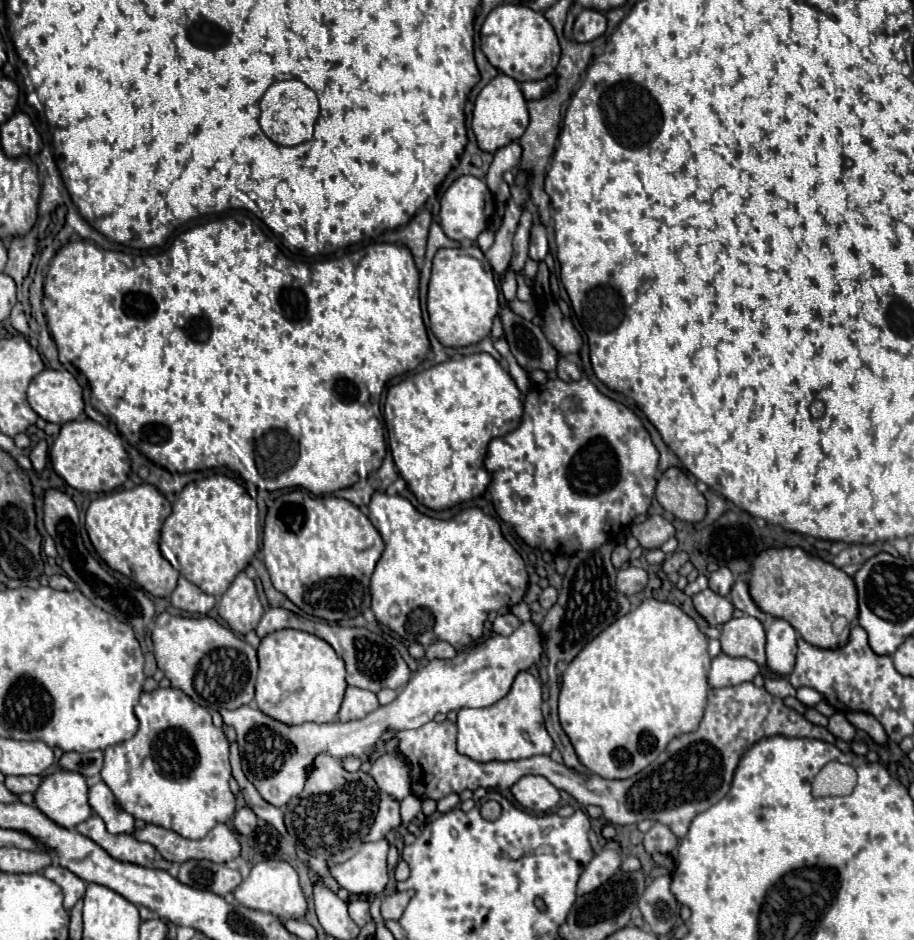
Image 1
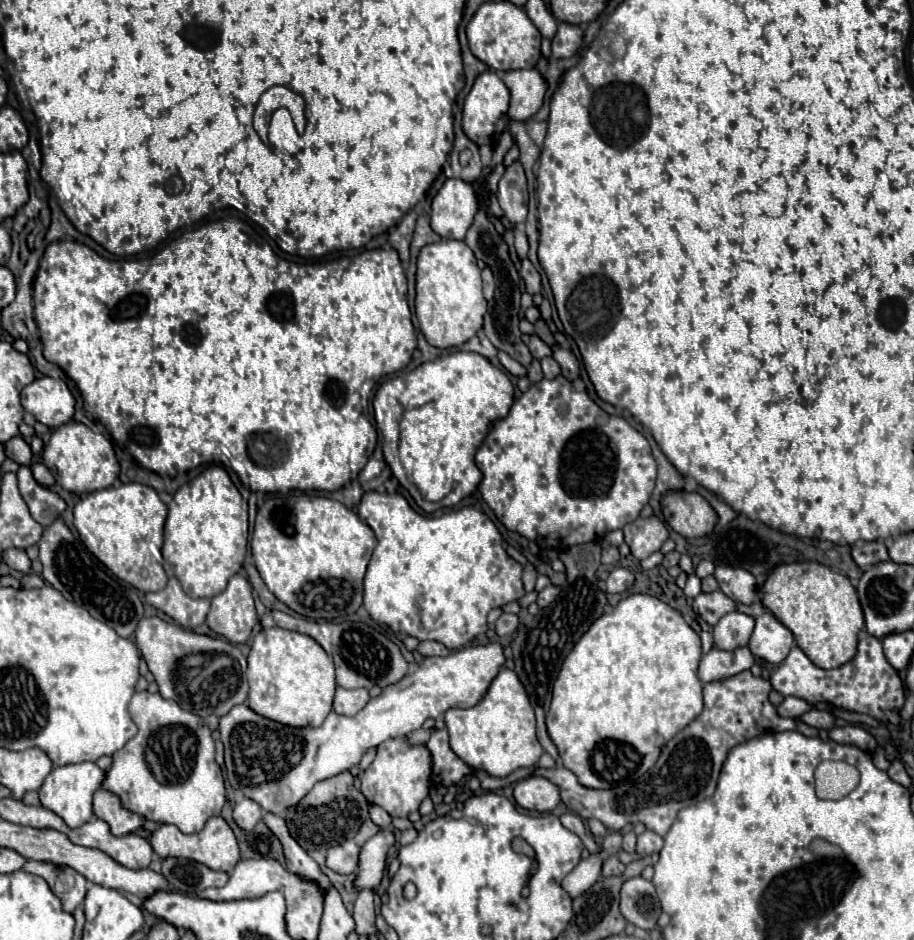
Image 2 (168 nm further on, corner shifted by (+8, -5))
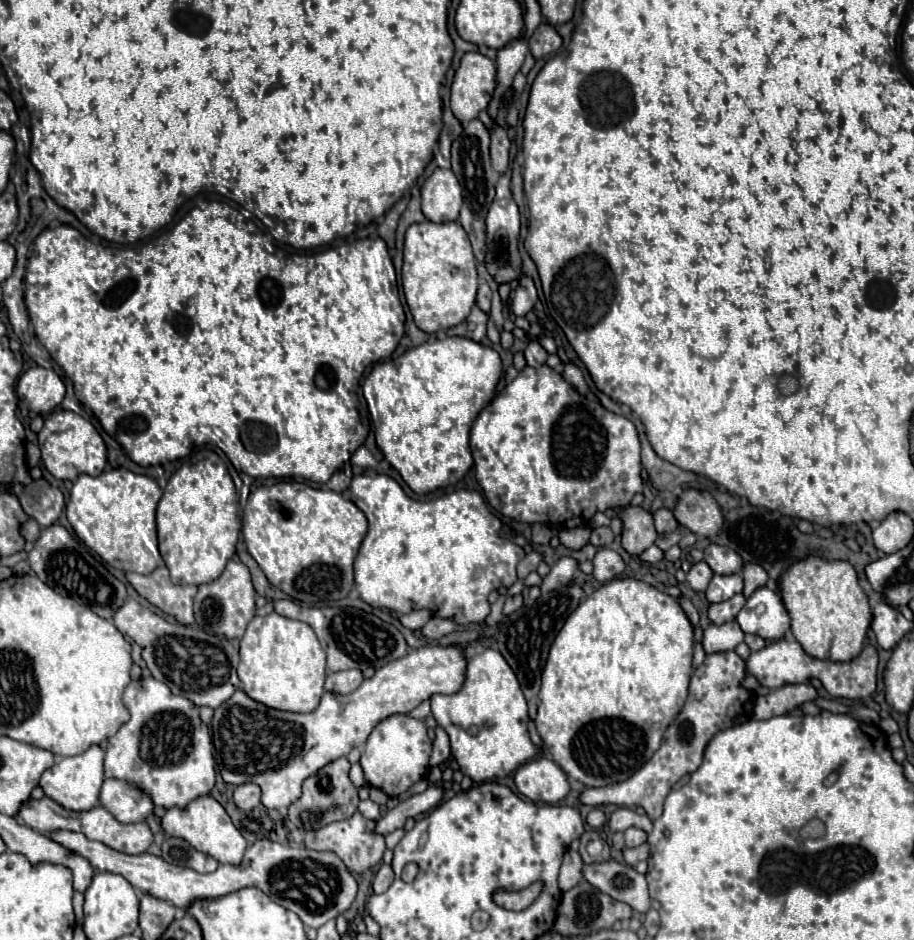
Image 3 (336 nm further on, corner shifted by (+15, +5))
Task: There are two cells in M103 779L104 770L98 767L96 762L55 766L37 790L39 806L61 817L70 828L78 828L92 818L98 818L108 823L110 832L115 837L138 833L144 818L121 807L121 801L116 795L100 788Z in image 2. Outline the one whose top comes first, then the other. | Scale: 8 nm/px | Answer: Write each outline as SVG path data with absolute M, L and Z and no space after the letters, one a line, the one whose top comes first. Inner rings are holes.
M96 762L55 766L37 790L39 806L61 817L68 827L78 828L95 818L92 805L93 793L100 788L103 779L104 770L98 767Z
M102 788L93 793L92 805L95 818L108 823L115 837L138 833L145 821L140 815L121 807L120 799Z

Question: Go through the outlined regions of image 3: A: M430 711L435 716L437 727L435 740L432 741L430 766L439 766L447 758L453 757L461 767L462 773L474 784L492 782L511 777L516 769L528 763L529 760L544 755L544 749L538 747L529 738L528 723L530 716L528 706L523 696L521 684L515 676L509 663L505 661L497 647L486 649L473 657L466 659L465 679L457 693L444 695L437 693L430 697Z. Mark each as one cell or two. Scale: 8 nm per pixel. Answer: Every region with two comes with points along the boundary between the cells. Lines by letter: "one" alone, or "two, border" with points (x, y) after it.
A: two, border (437, 726), (448, 737), (451, 756)

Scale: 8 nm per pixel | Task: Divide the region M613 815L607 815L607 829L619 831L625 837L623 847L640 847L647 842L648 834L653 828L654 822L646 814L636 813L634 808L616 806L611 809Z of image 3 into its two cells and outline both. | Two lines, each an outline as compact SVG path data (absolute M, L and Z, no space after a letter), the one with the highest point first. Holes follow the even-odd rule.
M616 806L611 811L613 815L607 815L607 829L611 827L611 831L619 831L619 834L622 834L627 829L635 827L649 834L653 828L652 819L646 814L639 815L634 808Z
M631 827L622 833L622 837L625 837L625 843L622 844L623 847L631 849L640 847L642 843L647 842L648 833L645 833L642 829Z

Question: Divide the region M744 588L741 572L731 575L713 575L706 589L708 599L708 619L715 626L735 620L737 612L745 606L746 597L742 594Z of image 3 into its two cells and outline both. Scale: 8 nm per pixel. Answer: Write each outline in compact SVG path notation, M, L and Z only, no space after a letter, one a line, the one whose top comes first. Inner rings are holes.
M741 572L731 575L713 575L706 589L706 598L708 603L719 603L731 599L733 595L742 593L744 588L743 576Z
M739 593L733 595L731 599L727 599L726 601L709 604L708 619L710 619L715 626L720 626L729 620L735 620L737 612L745 606L745 602L746 597L744 597L742 593Z

